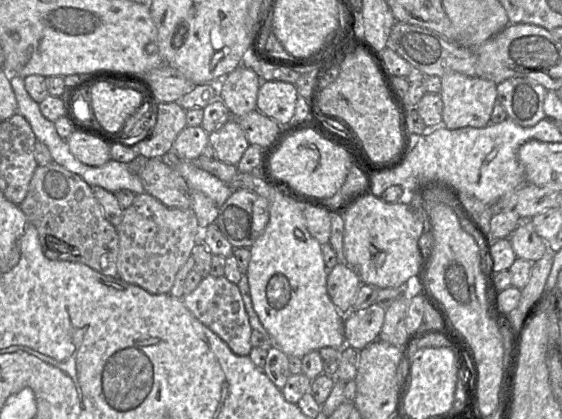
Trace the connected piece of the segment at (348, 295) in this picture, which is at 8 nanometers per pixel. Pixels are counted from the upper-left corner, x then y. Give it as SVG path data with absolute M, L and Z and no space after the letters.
M337 263L331 270L328 270L328 295L344 315L353 310L354 298L362 284L354 267L349 267L347 264Z

